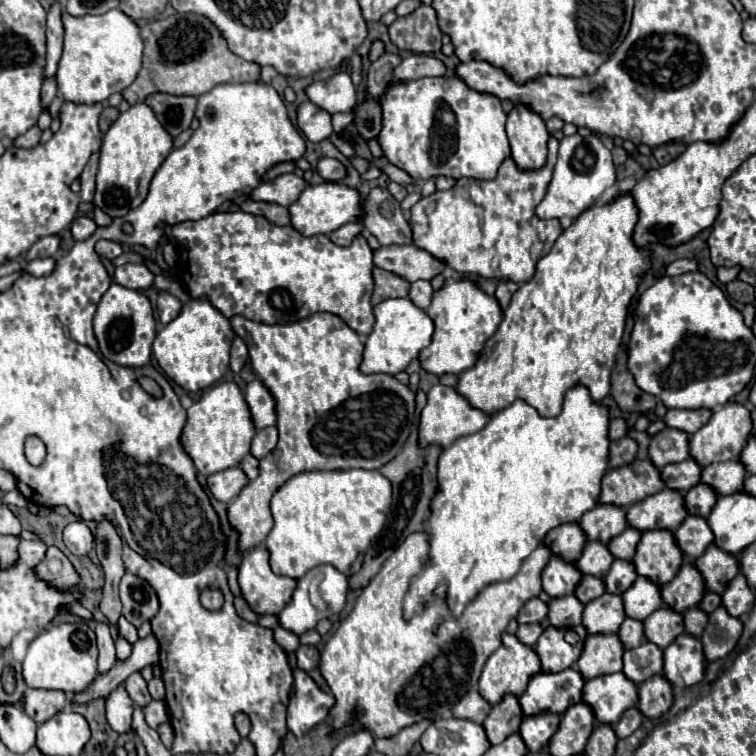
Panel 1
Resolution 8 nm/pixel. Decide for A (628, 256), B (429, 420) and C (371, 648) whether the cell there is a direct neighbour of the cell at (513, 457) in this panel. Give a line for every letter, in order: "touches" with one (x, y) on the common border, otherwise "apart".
A: touches (562, 405)
B: touches (469, 433)
C: touches (445, 587)

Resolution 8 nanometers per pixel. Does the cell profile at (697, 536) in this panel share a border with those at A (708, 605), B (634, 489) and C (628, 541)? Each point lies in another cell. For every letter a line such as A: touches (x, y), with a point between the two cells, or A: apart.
A: apart
B: apart
C: apart

